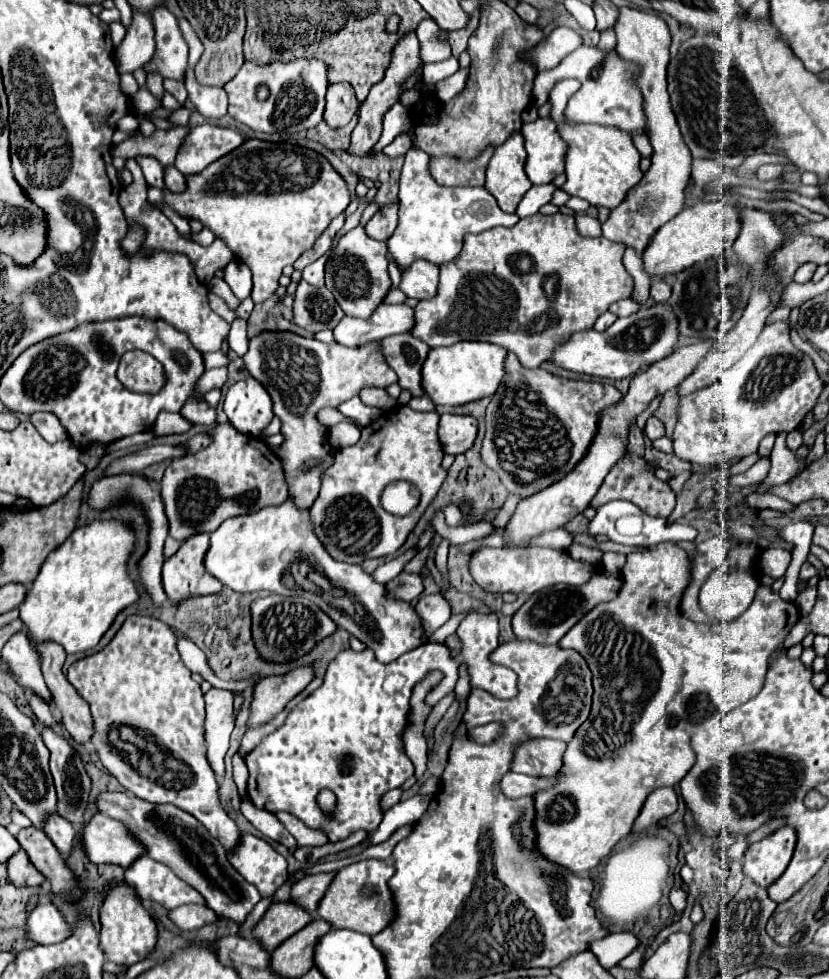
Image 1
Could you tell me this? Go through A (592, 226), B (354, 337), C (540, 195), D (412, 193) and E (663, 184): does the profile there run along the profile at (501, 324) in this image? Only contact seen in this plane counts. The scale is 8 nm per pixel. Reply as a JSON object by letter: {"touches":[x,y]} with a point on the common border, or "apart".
{"A":{"touches":[580,234]},"B":{"touches":[414,319]},"C":{"touches":[528,216]},"D":{"touches":[478,231]},"E":{"touches":[613,240]}}

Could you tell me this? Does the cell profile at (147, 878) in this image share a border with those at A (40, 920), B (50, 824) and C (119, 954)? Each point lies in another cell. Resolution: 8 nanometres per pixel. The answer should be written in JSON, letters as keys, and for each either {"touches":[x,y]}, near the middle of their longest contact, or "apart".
{"A":"apart","B":"apart","C":{"touches":[133,890]}}

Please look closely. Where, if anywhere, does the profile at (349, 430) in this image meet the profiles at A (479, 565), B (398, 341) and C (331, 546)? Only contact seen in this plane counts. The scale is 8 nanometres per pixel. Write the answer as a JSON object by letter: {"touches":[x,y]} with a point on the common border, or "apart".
{"A":"apart","B":"apart","C":{"touches":[351,444]}}

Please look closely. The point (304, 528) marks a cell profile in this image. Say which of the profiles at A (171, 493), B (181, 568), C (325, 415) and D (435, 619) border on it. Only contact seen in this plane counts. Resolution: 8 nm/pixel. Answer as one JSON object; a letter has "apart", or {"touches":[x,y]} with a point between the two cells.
{"A":{"touches":[248,514]},"B":{"touches":[204,568]},"C":"apart","D":{"touches":[421,620]}}

